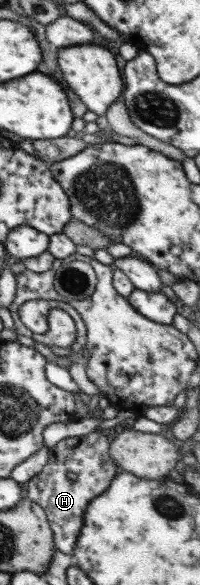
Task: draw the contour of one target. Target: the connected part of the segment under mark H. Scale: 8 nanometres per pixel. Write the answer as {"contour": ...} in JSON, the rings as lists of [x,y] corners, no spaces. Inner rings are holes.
{"contour":[[[97,431],[85,435],[63,438],[48,447],[44,468],[25,484],[25,496],[38,504],[46,515],[52,532],[53,544],[62,553],[71,555],[83,524],[85,507],[90,500],[101,494],[109,481],[120,471],[108,455],[109,439]],[[67,472],[75,474],[75,481],[67,479]]]}

